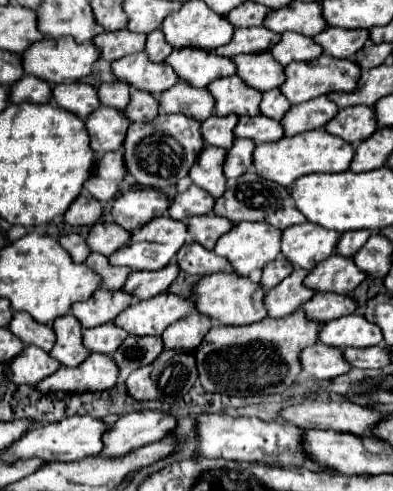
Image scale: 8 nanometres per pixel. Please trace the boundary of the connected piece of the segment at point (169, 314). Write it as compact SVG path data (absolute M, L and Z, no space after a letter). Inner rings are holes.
M160 293L146 301L134 301L126 311L122 311L122 315L118 315L118 319L114 319L114 325L132 335L162 335L168 325L182 319L192 309L192 299Z

